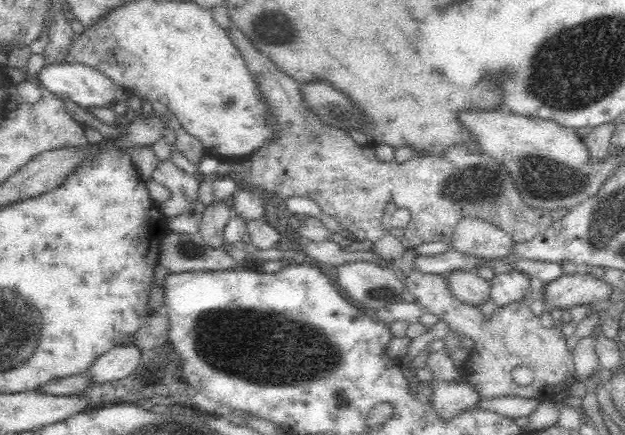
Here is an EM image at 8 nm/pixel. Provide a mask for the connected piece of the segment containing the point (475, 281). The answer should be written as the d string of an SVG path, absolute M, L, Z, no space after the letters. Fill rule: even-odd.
M452 272L447 275L454 295L475 306L484 305L490 299L490 281L474 272Z

